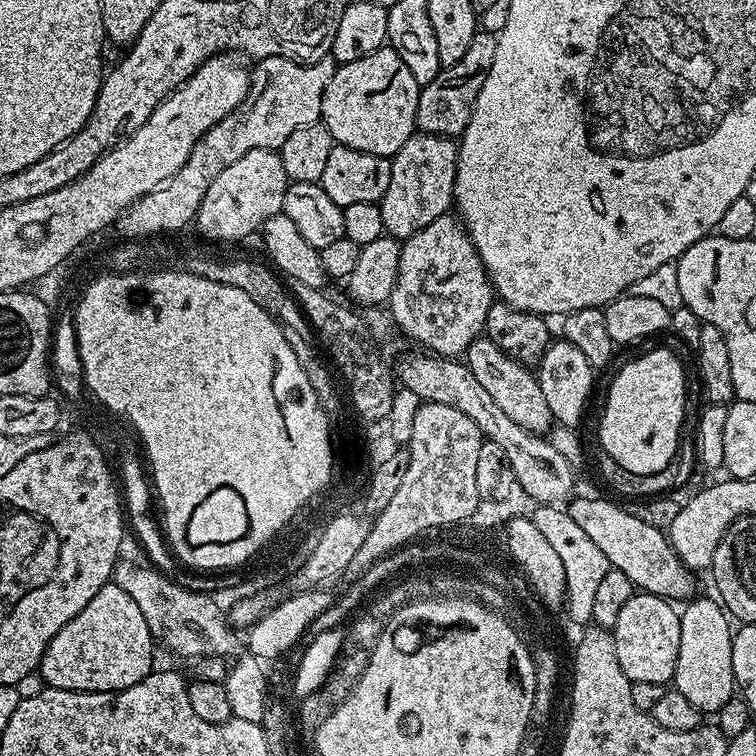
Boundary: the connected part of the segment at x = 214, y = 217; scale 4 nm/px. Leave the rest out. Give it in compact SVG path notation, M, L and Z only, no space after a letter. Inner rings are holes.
M250 150L210 182L210 190L206 190L196 213L195 227L200 227L208 240L244 240L251 232L259 233L272 216L283 213L289 183L279 151Z

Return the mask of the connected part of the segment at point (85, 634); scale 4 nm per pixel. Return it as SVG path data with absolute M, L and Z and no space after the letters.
M107 583L86 602L86 606L46 646L46 654L42 654L38 676L49 688L74 690L75 692L121 692L138 682L142 682L154 670L152 664L152 631L146 626L146 618L142 618L142 610L138 610L138 602L126 594L114 583Z

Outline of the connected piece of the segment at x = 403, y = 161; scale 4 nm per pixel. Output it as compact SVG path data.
M415 131L391 157L390 186L378 201L385 233L403 242L418 230L430 226L434 218L449 215L456 195L454 178L458 170L458 144L455 139Z

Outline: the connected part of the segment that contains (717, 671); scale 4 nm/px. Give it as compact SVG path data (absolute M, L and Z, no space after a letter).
M689 599L680 612L680 641L674 688L701 714L715 714L722 706L726 706L728 699L737 691L732 661L734 628L733 625L728 625L729 613L719 599L696 599Z

